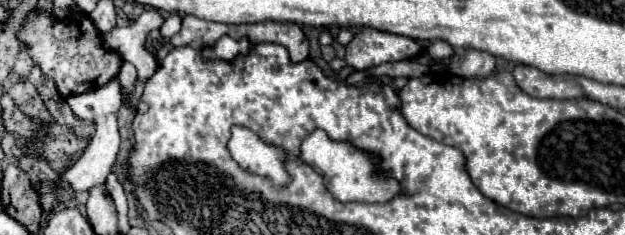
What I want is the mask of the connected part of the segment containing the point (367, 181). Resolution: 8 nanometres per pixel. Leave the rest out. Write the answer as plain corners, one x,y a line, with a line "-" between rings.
312,130
300,146
300,162
316,170
324,186
330,190
338,202
366,202
366,204
384,204
394,196
402,196
404,188
396,178
390,178
380,168
380,156
376,152
364,152
348,140
332,140
324,130

